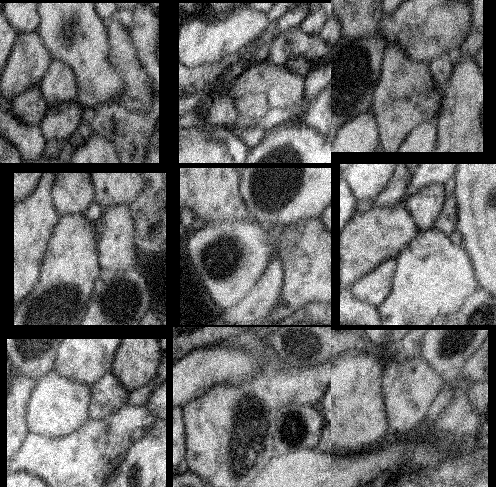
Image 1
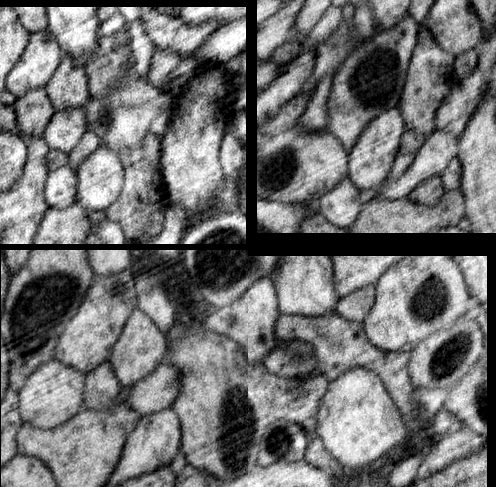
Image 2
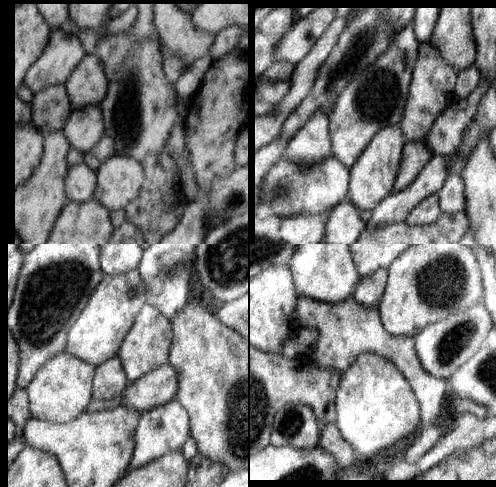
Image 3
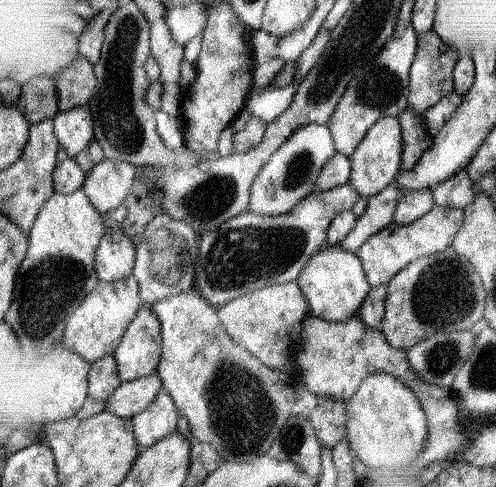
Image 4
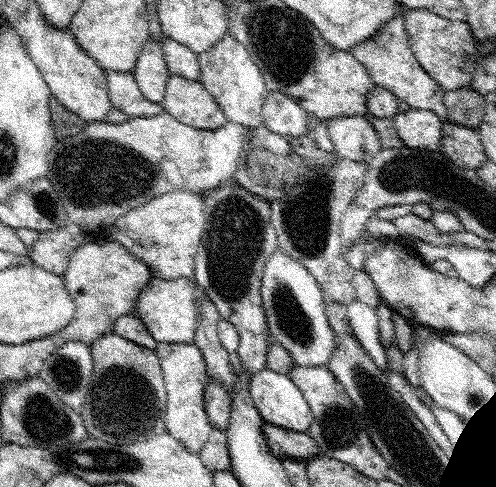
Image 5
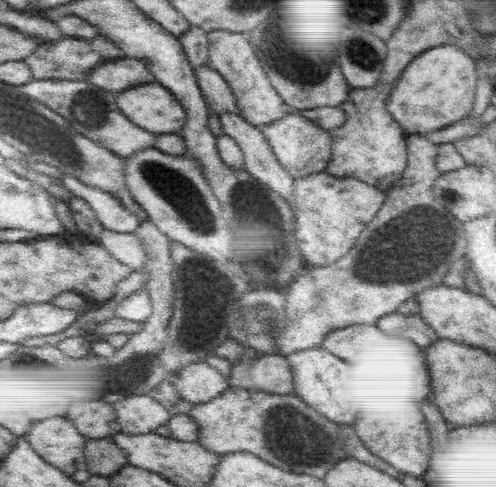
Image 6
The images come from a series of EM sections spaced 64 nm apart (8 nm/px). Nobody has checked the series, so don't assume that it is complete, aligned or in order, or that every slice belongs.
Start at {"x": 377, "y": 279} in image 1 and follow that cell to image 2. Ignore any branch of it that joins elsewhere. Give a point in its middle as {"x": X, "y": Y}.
{"x": 357, "y": 308}

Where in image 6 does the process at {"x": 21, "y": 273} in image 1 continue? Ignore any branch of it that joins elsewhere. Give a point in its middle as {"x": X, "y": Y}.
{"x": 191, "y": 465}

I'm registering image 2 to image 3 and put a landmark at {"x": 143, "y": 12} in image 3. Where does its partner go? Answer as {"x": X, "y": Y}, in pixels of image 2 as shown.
{"x": 126, "y": 14}

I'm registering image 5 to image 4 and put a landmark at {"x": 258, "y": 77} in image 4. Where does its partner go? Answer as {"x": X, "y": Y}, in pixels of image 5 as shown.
{"x": 398, "y": 317}

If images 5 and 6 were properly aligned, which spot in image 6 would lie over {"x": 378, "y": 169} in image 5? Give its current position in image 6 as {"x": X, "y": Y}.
{"x": 159, "y": 365}

